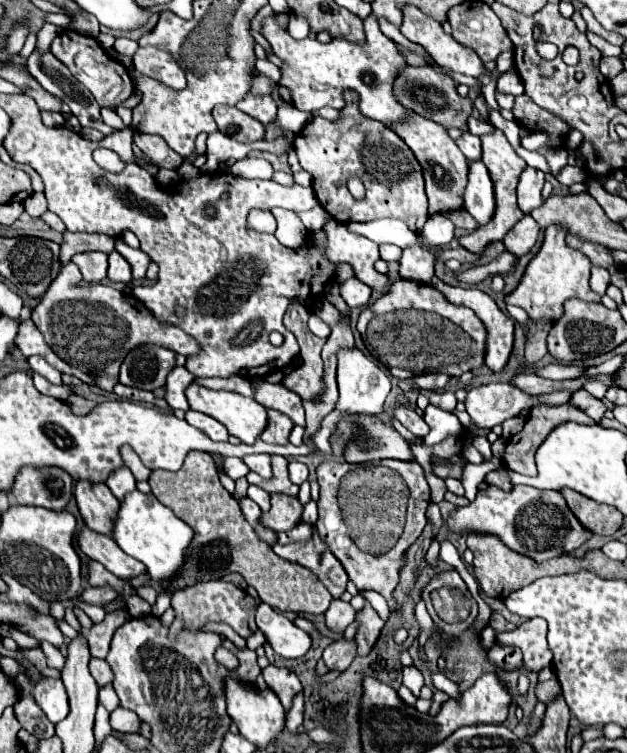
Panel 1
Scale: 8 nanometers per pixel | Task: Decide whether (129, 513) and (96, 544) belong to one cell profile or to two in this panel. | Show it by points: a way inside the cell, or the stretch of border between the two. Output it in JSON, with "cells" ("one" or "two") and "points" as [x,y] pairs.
{"cells":"two","points":[[112,536],[112,539],[118,543],[124,553],[137,559],[137,562],[144,563],[147,574]]}

